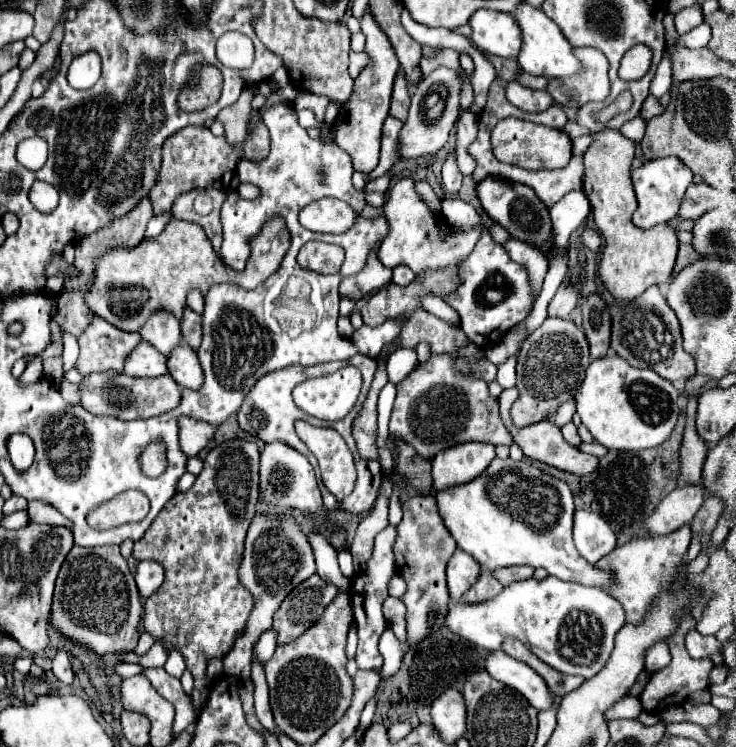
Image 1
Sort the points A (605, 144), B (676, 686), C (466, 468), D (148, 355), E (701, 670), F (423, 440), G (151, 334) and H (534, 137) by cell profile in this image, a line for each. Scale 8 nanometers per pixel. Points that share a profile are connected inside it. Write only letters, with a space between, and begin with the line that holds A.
A
B E
C
D
F
G
H

